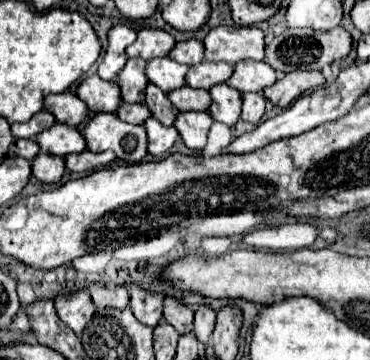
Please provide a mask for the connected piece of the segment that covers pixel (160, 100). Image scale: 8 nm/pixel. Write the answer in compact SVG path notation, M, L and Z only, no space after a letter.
M147 84L145 104L151 110L151 116L157 118L163 126L171 126L173 120L175 120L175 116L179 114L179 110L169 102L167 94L161 88L153 86L153 84Z

